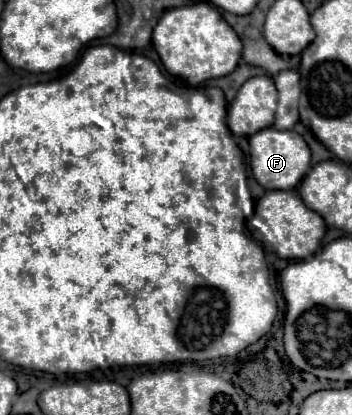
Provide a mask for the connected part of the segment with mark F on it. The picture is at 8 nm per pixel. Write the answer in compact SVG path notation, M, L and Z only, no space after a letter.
M261 129L259 133L249 137L251 145L251 171L257 183L265 190L290 190L299 185L305 173L311 167L311 151L305 139L295 131L279 131L279 129Z

